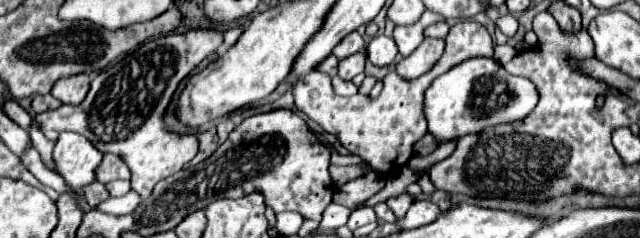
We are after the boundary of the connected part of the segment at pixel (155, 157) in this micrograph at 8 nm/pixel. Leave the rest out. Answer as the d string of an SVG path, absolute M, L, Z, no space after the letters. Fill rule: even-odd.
M202 29L182 35L168 33L152 39L118 63L100 71L92 79L90 91L80 105L62 105L54 111L36 115L36 121L52 141L56 141L62 131L74 131L88 137L98 151L122 157L132 171L132 189L146 199L152 195L158 181L178 173L198 153L198 139L194 135L180 137L172 133L164 123L164 113L178 85L220 45L222 33Z

